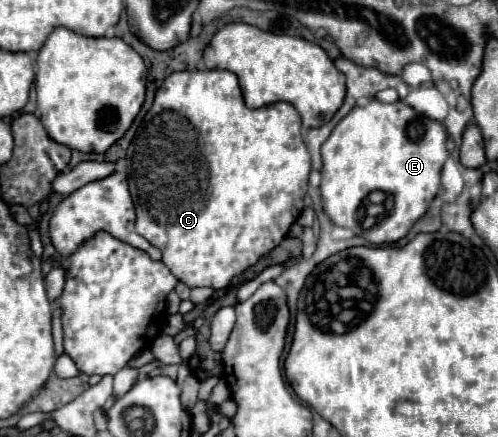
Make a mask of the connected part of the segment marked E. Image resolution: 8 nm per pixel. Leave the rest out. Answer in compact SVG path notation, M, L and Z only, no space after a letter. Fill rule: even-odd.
M370 100L366 106L354 106L332 130L328 140L322 144L322 182L320 182L320 192L322 192L322 206L324 212L330 216L330 220L336 226L346 226L354 232L360 232L356 236L362 236L370 240L372 244L378 244L378 226L382 224L382 238L380 244L390 244L408 234L412 224L428 210L430 202L440 190L440 170L448 158L446 152L446 130L442 124L436 120L426 120L418 116L408 104L402 100L394 104L384 104L378 100ZM372 190L382 190L386 194L392 194L392 208L384 212L384 216L374 218L372 226L364 226L356 210L360 210L362 200L372 192Z

